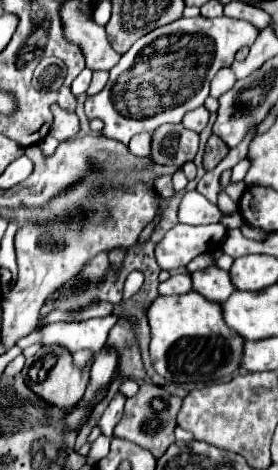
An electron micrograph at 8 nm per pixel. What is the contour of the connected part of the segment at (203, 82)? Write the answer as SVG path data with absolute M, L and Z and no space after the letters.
M217 17L217 19L177 19L165 27L157 27L151 33L137 39L131 49L121 57L121 61L111 69L111 77L103 91L97 95L89 95L85 101L85 113L89 119L101 119L105 123L103 135L109 139L117 139L121 143L129 143L129 139L143 131L153 131L163 123L179 123L183 115L199 105L209 95L209 83L221 67L229 67L233 63L233 55L241 47L251 47L259 35L259 29L243 19Z

